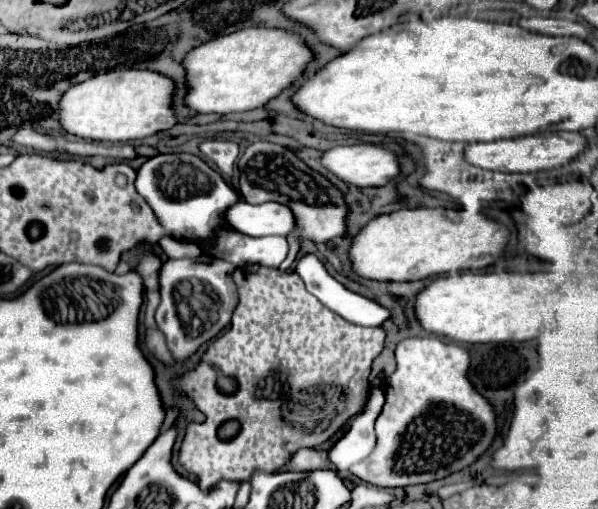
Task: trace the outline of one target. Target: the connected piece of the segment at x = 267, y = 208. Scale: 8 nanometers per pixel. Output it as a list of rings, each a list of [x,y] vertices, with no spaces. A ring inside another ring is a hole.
[[[240,201],[232,205],[232,209],[228,209],[226,221],[236,231],[250,237],[264,237],[252,233],[294,233],[296,231],[294,213],[290,211],[290,207],[276,201],[262,203],[262,205],[250,205],[246,201]]]

